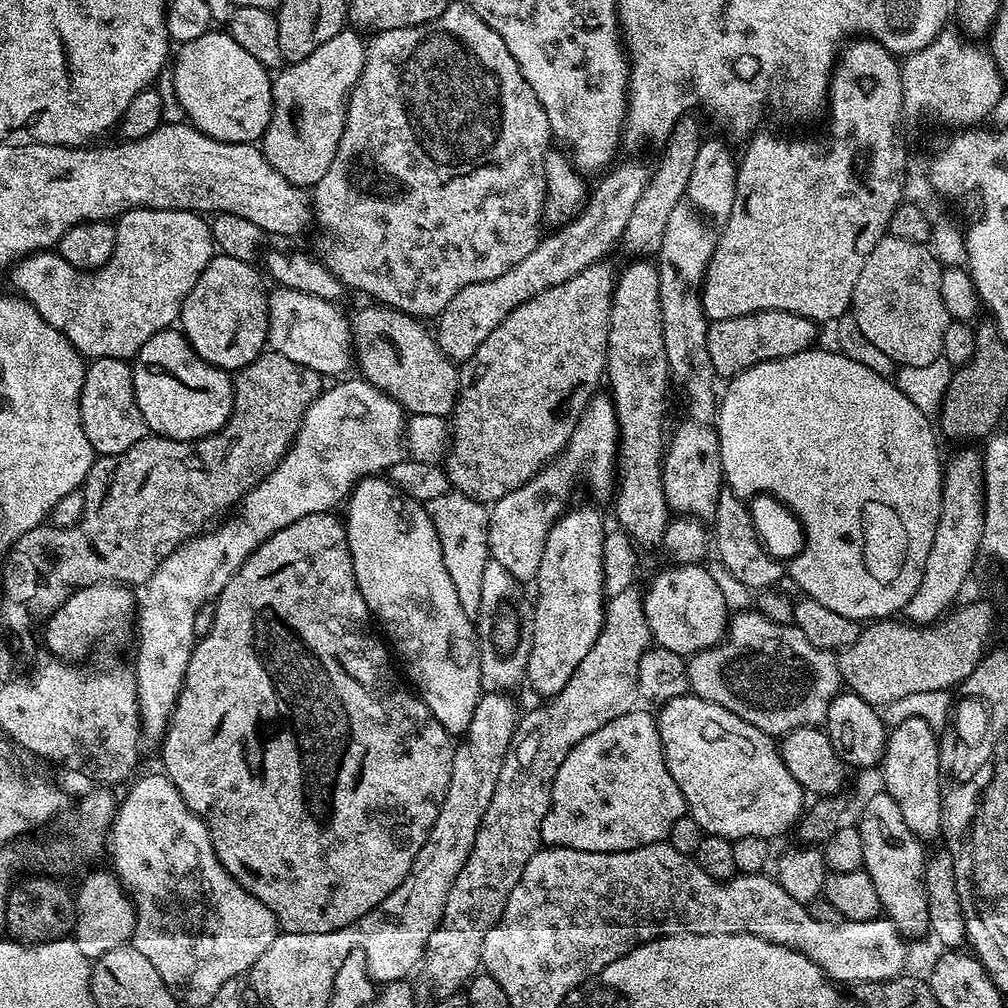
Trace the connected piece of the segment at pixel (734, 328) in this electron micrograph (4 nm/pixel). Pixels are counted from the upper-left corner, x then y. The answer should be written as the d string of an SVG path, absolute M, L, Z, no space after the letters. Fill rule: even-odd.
M758 311L734 319L711 321L707 332L711 365L717 377L732 379L738 372L763 361L807 351L815 343L816 328L815 321L790 314L789 311Z

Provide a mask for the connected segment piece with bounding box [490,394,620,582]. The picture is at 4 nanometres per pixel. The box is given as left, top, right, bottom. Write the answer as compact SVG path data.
M597 394L593 396L588 409L580 415L576 429L563 452L551 464L545 464L521 488L506 494L491 505L491 559L506 566L506 570L517 582L531 581L540 565L548 532L569 507L568 499L572 496L576 479L581 476L588 483L589 490L600 500L607 496L609 499L613 495L618 484L619 443L620 427L616 424L616 411L612 401L607 395Z

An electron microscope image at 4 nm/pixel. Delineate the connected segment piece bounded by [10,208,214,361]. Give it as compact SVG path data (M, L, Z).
M130 208L118 217L114 227L116 230L116 245L108 263L103 264L100 268L91 270L75 268L70 266L70 262L66 262L66 258L60 256L59 251L45 250L36 252L32 256L26 256L23 260L17 260L15 264L11 265L12 285L10 285L10 288L15 295L23 296L25 300L29 300L34 306L34 310L38 310L38 314L42 314L44 321L50 326L54 326L54 330L61 332L76 347L76 351L81 356L91 358L92 360L97 360L98 358L118 358L119 360L131 361L154 334L158 334L159 331L164 329L171 329L179 321L184 300L190 294L190 290L193 290L199 276L206 270L207 264L212 260L214 245L212 243L212 230L209 221L199 212L160 210L159 208Z

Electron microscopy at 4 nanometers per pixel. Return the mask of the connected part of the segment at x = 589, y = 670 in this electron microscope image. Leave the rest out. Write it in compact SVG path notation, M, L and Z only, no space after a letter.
M633 586L626 590L622 590L622 594L614 594L613 596L607 597L604 605L604 625L598 634L598 640L594 642L594 646L590 646L590 654L586 654L586 658L582 658L582 662L578 662L574 674L570 674L570 682L566 682L566 686L562 686L562 690L557 696L545 699L543 703L541 703L544 704L541 708L536 708L533 712L526 713L525 716L523 713L523 715L519 717L516 733L513 734L510 746L506 750L506 758L502 762L502 770L498 774L498 782L495 783L494 795L490 798L490 804L486 808L486 813L482 816L479 830L475 835L474 846L471 848L470 854L465 857L462 870L458 872L457 878L455 878L454 882L451 884L450 893L447 894L446 906L443 907L443 916L440 919L439 926L435 928L434 933L430 936L430 941L427 943L427 950L425 950L424 956L418 965L417 972L411 981L417 1005L424 1006L424 1004L427 1004L427 1006L433 1006L438 1001L448 998L448 996L457 993L463 987L463 984L479 971L483 963L481 954L482 946L485 945L486 934L488 934L500 920L504 912L504 904L508 900L509 894L512 892L514 886L520 881L522 870L525 869L526 862L528 862L542 846L542 841L540 839L541 823L545 818L546 810L549 809L549 802L552 800L552 783L556 777L558 766L562 766L566 754L570 754L570 750L574 746L578 746L578 742L582 742L582 738L594 734L594 730L606 726L606 722L614 722L614 718L622 718L622 714L633 711L633 709L637 707L638 701L640 700L640 691L638 690L638 662L642 660L642 654L648 652L652 643L652 631L646 622L644 598L641 589Z

